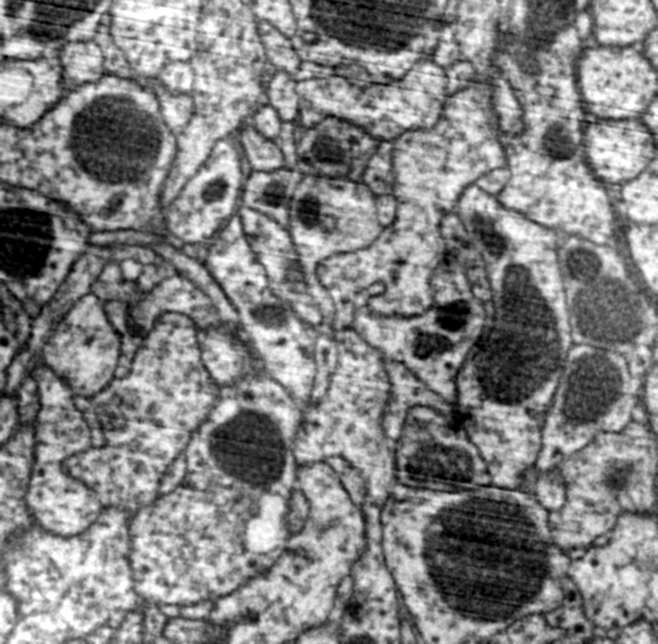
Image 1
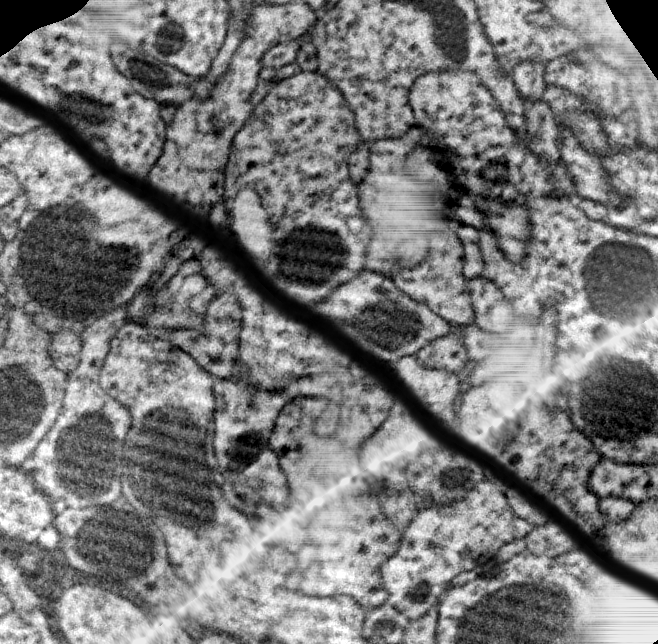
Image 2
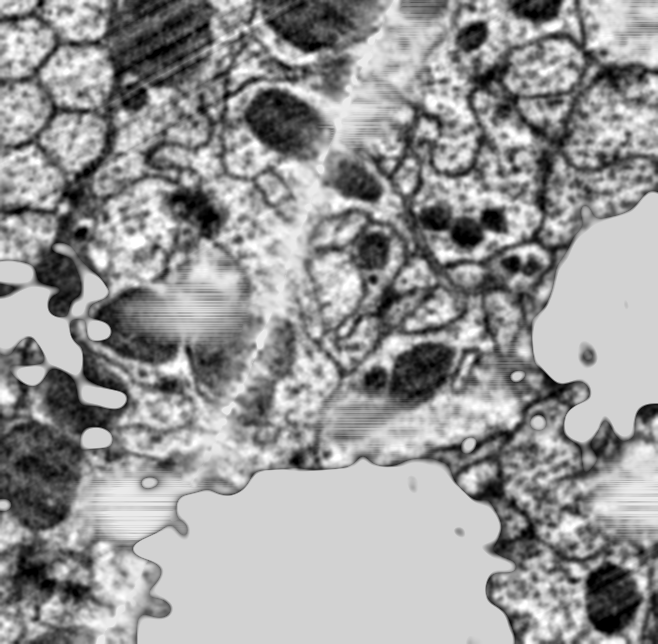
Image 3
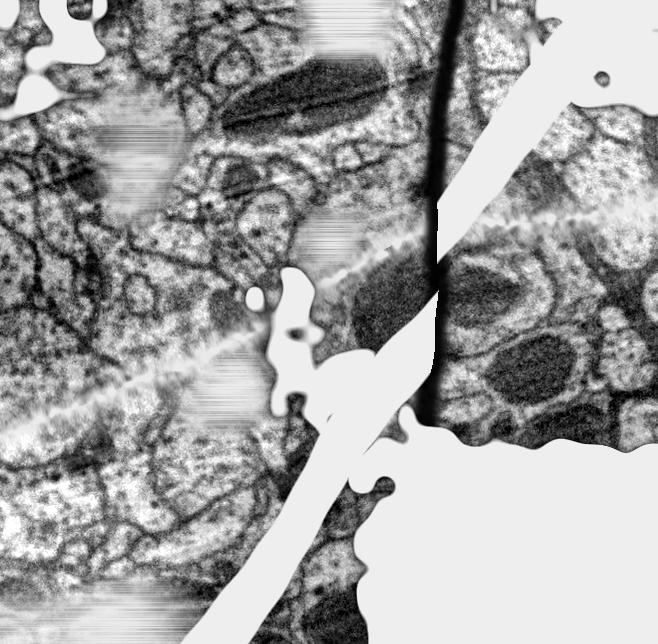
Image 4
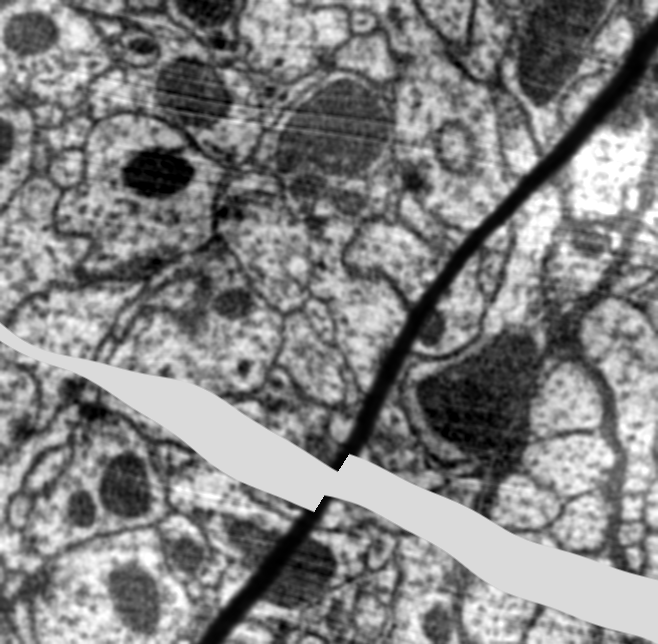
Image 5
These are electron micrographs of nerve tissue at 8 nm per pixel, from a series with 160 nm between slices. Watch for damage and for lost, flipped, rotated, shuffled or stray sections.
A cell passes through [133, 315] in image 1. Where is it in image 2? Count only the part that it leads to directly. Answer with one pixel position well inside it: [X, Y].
[447, 351]

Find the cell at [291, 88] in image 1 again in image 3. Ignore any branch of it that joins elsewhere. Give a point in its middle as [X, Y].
[382, 139]

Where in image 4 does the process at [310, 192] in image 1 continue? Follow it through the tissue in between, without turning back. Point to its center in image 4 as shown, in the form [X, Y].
[264, 224]

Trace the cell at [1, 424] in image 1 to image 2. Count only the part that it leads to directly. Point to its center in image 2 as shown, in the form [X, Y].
[527, 77]

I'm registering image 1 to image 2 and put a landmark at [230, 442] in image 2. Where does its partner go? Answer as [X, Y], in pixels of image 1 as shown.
[455, 329]

